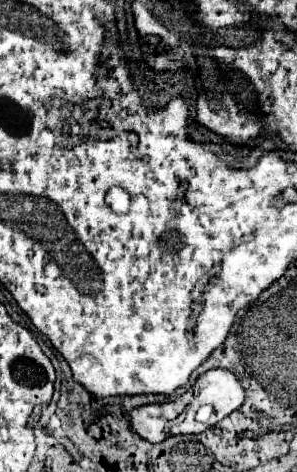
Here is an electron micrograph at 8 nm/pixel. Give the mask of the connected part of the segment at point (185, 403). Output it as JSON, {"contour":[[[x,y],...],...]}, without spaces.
{"contour":[[[211,369],[203,373],[191,389],[187,389],[175,401],[163,405],[143,405],[131,411],[131,427],[149,443],[161,443],[171,435],[181,433],[203,433],[205,429],[219,423],[231,411],[237,411],[247,399],[247,389],[229,369]]]}

